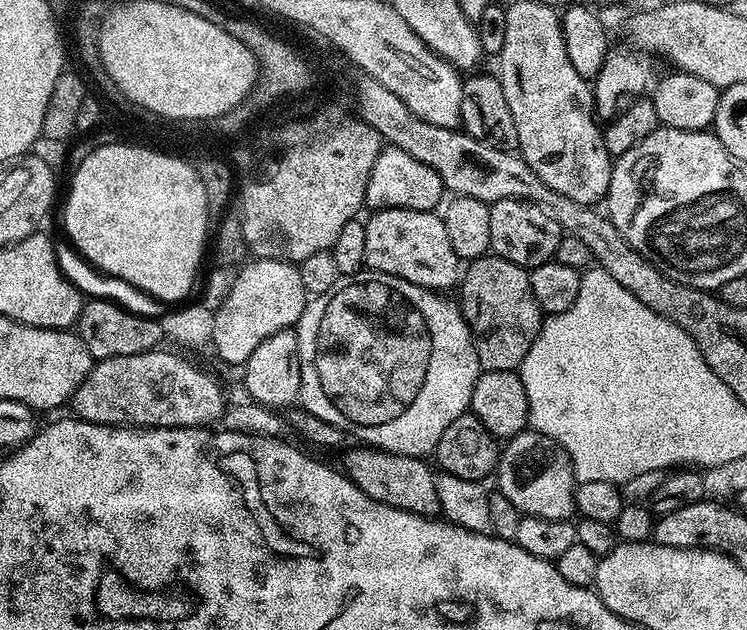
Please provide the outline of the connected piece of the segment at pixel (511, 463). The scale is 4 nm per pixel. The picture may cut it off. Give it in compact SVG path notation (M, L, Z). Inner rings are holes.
M535 430L511 436L500 449L494 481L499 495L510 498L521 514L538 518L569 519L576 512L576 472L566 450L554 438Z

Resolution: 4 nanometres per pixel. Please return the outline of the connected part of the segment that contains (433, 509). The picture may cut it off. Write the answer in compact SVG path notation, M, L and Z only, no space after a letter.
M371 446L349 447L343 456L342 468L348 479L356 483L370 498L419 516L435 517L441 511L436 472L428 469L427 459L394 454Z

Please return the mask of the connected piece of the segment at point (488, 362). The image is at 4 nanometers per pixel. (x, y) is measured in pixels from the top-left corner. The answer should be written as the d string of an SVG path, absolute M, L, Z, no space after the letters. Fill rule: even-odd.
M495 254L467 261L458 284L460 313L468 323L470 334L483 371L517 371L526 358L534 338L538 338L542 313L538 298L530 286L529 269Z

